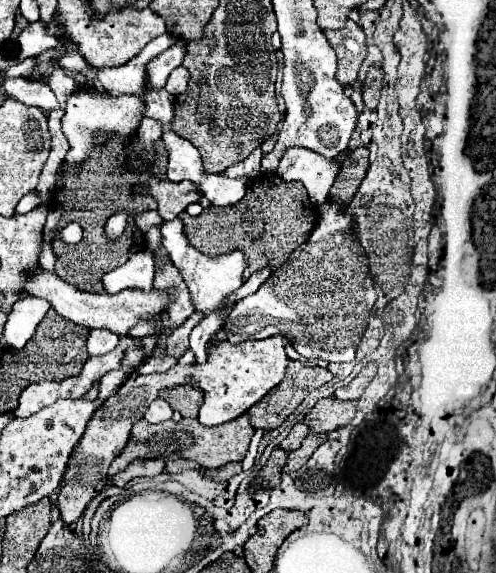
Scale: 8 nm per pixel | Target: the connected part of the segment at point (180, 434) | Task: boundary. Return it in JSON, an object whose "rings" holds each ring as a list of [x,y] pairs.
{"rings":[[[242,414],[240,418],[236,418],[232,422],[224,422],[220,426],[212,426],[212,428],[202,426],[198,420],[190,420],[190,418],[182,418],[180,422],[166,420],[160,424],[150,424],[142,418],[142,420],[134,422],[126,448],[110,464],[108,478],[112,478],[116,472],[122,472],[132,460],[138,460],[138,458],[162,458],[162,460],[188,458],[188,460],[198,462],[204,468],[220,468],[228,462],[244,460],[252,436],[254,436],[254,428],[250,426],[248,414]]]}

